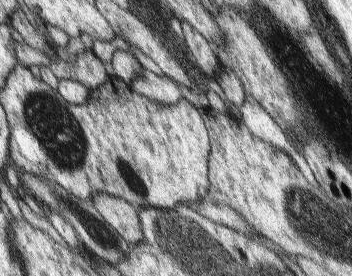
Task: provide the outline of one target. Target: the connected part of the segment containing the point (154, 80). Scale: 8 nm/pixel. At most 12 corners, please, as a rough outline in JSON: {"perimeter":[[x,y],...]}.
{"perimeter":[[142,68],[130,88],[154,103],[171,106],[180,90],[167,76]]}

